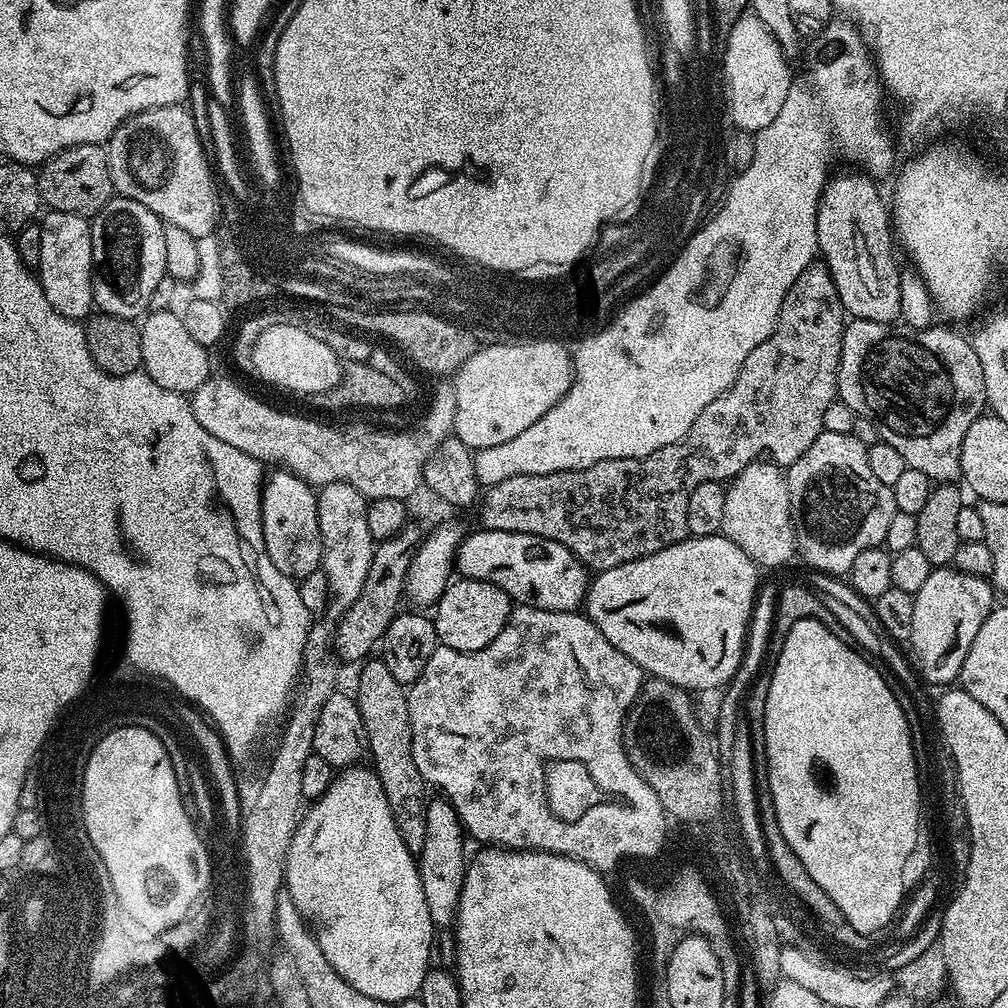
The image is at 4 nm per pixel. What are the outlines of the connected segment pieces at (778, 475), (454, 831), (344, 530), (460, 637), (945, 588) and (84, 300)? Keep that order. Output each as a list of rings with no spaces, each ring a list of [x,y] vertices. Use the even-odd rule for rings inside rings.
[[[775,462],[747,464],[726,487],[726,507],[722,535],[746,554],[761,569],[780,568],[797,555],[796,531],[792,529],[788,482],[781,465]],[[768,463],[768,464],[764,464]]]
[[[443,798],[429,799],[424,809],[423,818],[426,826],[425,845],[418,856],[422,894],[426,894],[426,906],[430,910],[430,922],[437,929],[451,929],[456,922],[456,907],[460,901],[460,891],[464,885],[464,870],[466,867],[466,856],[464,860],[464,840],[466,841],[464,825],[460,823],[452,803]]]
[[[334,481],[319,489],[316,509],[318,530],[322,538],[320,568],[328,579],[330,597],[327,611],[333,612],[333,617],[339,618],[347,608],[354,606],[358,594],[362,594],[366,573],[370,570],[374,541],[369,528],[366,527],[368,500],[346,481]]]
[[[453,579],[434,605],[436,639],[443,647],[453,648],[459,652],[482,650],[482,646],[498,638],[498,634],[510,618],[513,607],[513,600],[501,588],[490,582]]]
[[[936,566],[930,578],[926,578],[922,590],[914,595],[910,647],[920,663],[919,675],[924,675],[932,684],[951,685],[960,675],[962,662],[966,662],[966,654],[970,654],[970,645],[978,630],[982,630],[982,622],[992,612],[993,585],[985,577],[960,572],[955,566]]]
[[[49,211],[42,220],[41,262],[38,269],[38,279],[46,294],[46,302],[58,310],[66,318],[84,322],[93,315],[94,301],[92,299],[92,225],[85,217],[78,214]]]

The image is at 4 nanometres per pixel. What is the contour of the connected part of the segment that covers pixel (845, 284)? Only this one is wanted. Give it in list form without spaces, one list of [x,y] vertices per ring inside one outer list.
[[[862,172],[833,175],[820,196],[819,210],[816,215],[816,243],[819,255],[831,274],[835,289],[842,300],[845,313],[853,319],[895,323],[900,317],[900,266],[897,266],[892,250],[894,234],[887,206],[870,176]]]

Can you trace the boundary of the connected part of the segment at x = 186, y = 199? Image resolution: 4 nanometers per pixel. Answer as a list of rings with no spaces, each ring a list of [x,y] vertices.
[[[171,104],[170,106],[158,106],[145,112],[140,112],[136,116],[131,116],[129,120],[124,121],[111,138],[106,141],[106,151],[108,153],[108,165],[110,166],[110,182],[112,191],[117,196],[125,196],[134,202],[142,202],[146,210],[150,210],[156,216],[160,217],[165,224],[179,226],[181,230],[186,230],[186,234],[194,237],[211,236],[218,228],[218,205],[216,206],[216,184],[212,181],[212,172],[214,176],[213,165],[202,154],[202,142],[198,142],[198,130],[194,126],[194,118],[191,111],[184,104]]]

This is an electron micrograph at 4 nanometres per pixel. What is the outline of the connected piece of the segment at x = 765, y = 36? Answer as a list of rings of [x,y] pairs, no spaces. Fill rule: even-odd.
[[[751,14],[738,18],[733,29],[726,33],[726,40],[728,40],[728,45],[724,48],[724,56],[722,52],[722,64],[724,60],[724,76],[728,79],[726,90],[730,94],[732,123],[741,132],[755,134],[766,126],[770,126],[774,118],[778,118],[778,110],[782,110],[782,102],[786,102],[784,78],[782,78],[782,72],[778,72],[778,62],[776,62],[776,56],[785,56],[784,51],[782,46],[778,46],[774,34],[770,34],[770,30],[762,26],[760,19]]]

